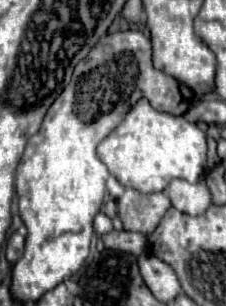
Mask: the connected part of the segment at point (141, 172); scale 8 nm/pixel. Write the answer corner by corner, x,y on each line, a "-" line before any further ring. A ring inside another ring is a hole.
139,100
127,112
125,120
99,144
97,154
125,188
135,188
143,194
165,190
173,178
197,182
207,172
205,131
183,116
157,112
147,100

